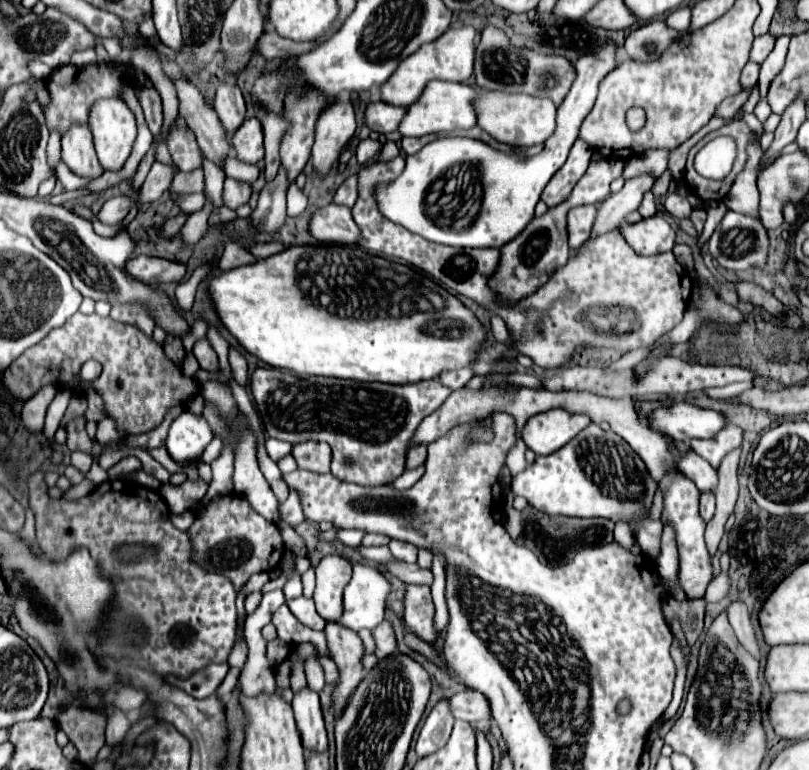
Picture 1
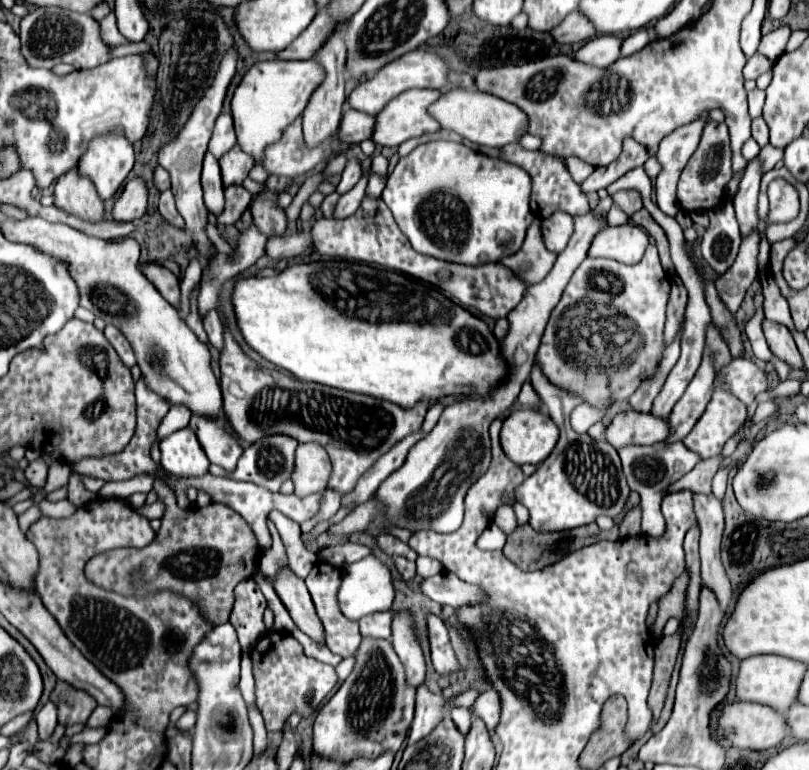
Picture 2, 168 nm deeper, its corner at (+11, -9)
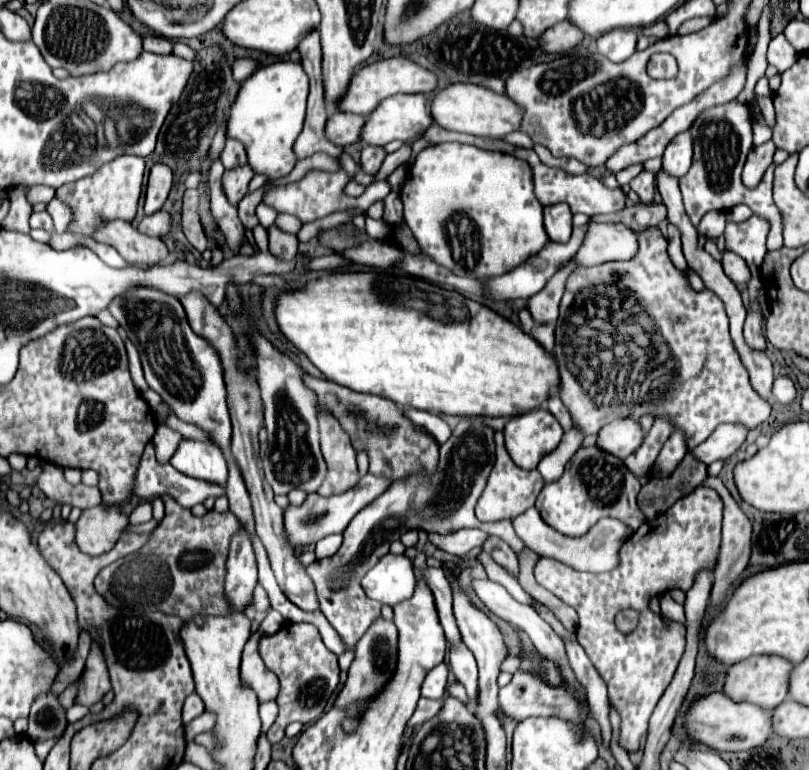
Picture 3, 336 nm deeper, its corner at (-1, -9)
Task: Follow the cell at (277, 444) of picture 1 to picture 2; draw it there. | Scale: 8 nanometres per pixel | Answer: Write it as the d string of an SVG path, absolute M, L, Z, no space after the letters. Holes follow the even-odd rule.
M273 434L271 438L261 438L259 442L253 442L251 446L245 448L235 472L227 474L219 466L211 466L209 472L215 476L225 476L225 478L233 478L233 480L247 480L257 486L265 486L271 492L279 492L281 484L285 480L289 480L295 470L295 448L297 448L295 438L285 438L285 434Z

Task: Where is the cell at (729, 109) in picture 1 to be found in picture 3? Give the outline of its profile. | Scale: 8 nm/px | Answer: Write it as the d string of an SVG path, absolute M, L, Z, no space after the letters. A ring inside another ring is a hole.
M691 132L677 134L665 148L663 172L673 178L681 178L689 172L693 162L693 136Z

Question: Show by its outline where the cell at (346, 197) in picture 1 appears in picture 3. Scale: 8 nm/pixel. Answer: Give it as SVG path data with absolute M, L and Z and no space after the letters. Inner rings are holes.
M365 146L361 150L361 168L363 168L363 172L373 176L379 170L379 166L381 166L385 156L387 154L385 154L383 148L379 148L379 146Z

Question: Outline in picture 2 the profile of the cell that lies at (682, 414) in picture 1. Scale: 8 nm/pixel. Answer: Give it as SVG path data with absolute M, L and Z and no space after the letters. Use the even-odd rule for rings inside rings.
M633 410L619 412L603 432L605 440L613 448L663 442L667 434L669 434L669 424L665 420L659 420L651 414L639 414Z

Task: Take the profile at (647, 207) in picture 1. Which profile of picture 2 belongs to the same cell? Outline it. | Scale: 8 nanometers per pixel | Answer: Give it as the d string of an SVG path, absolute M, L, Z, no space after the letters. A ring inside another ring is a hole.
M619 190L613 194L613 202L619 204L627 212L627 216L643 208L643 200L639 198L637 190Z

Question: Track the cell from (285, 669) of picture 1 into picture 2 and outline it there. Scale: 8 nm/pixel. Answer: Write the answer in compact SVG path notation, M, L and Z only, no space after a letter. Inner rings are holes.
M267 632L263 634L251 650L257 708L265 718L269 732L281 732L283 722L289 714L297 712L301 718L309 718L321 706L321 700L337 684L337 674L333 666L323 664L311 656L305 656L303 646L287 632Z

